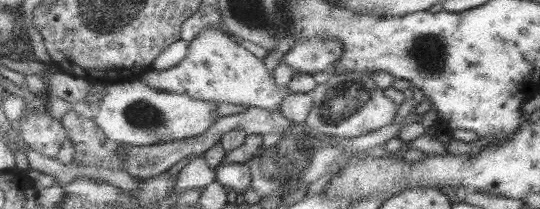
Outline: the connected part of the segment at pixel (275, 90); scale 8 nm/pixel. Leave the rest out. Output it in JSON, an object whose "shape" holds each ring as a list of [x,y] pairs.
{"shape":[[[209,25],[190,42],[188,56],[173,69],[147,73],[141,81],[157,91],[183,94],[195,100],[215,101],[243,106],[243,108],[263,108],[277,112],[281,104],[292,92],[279,88],[275,78],[265,68],[263,60],[253,56],[247,48],[239,46],[227,28]]]}

